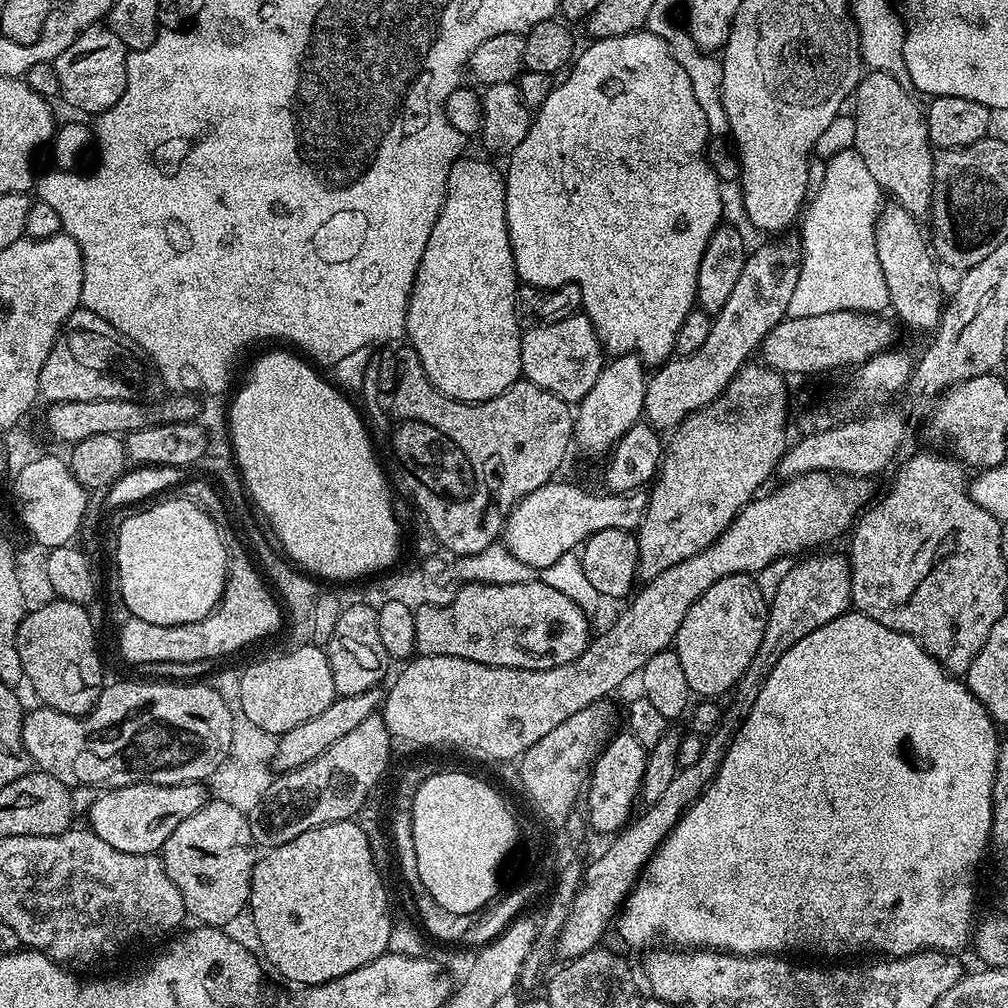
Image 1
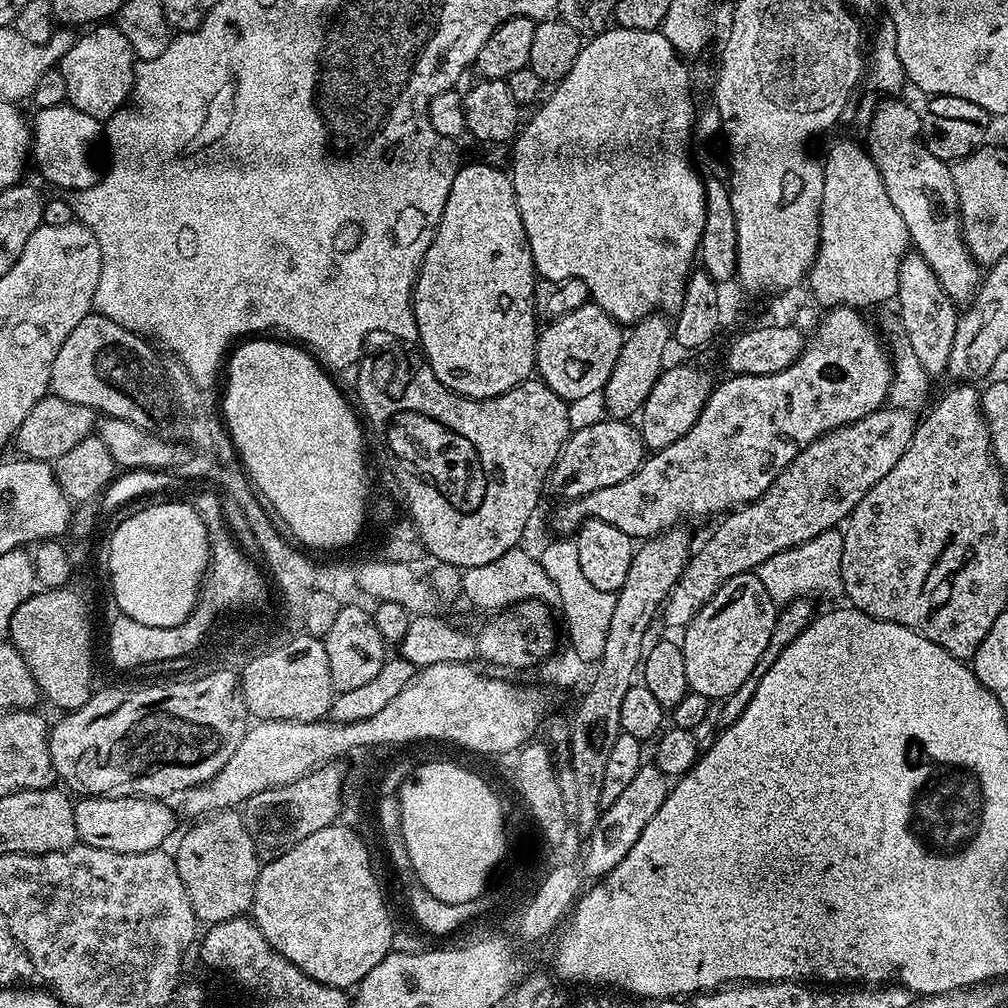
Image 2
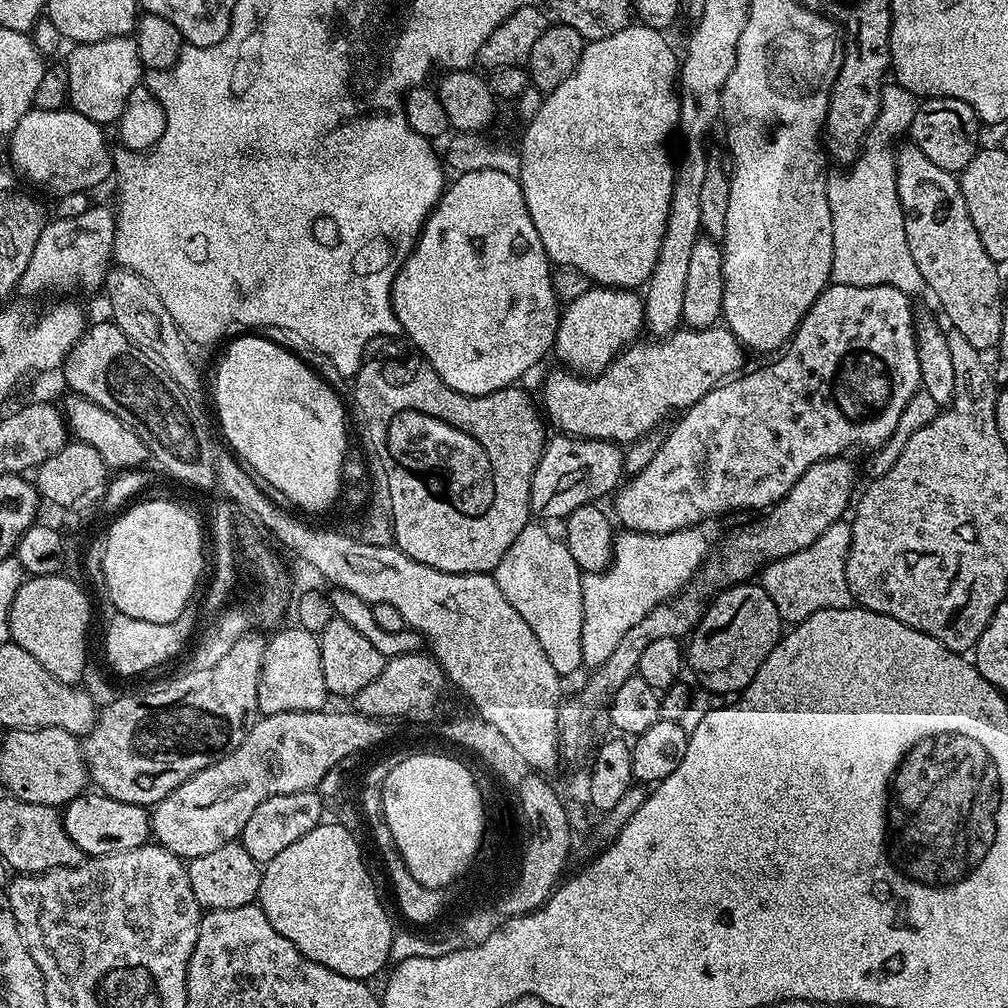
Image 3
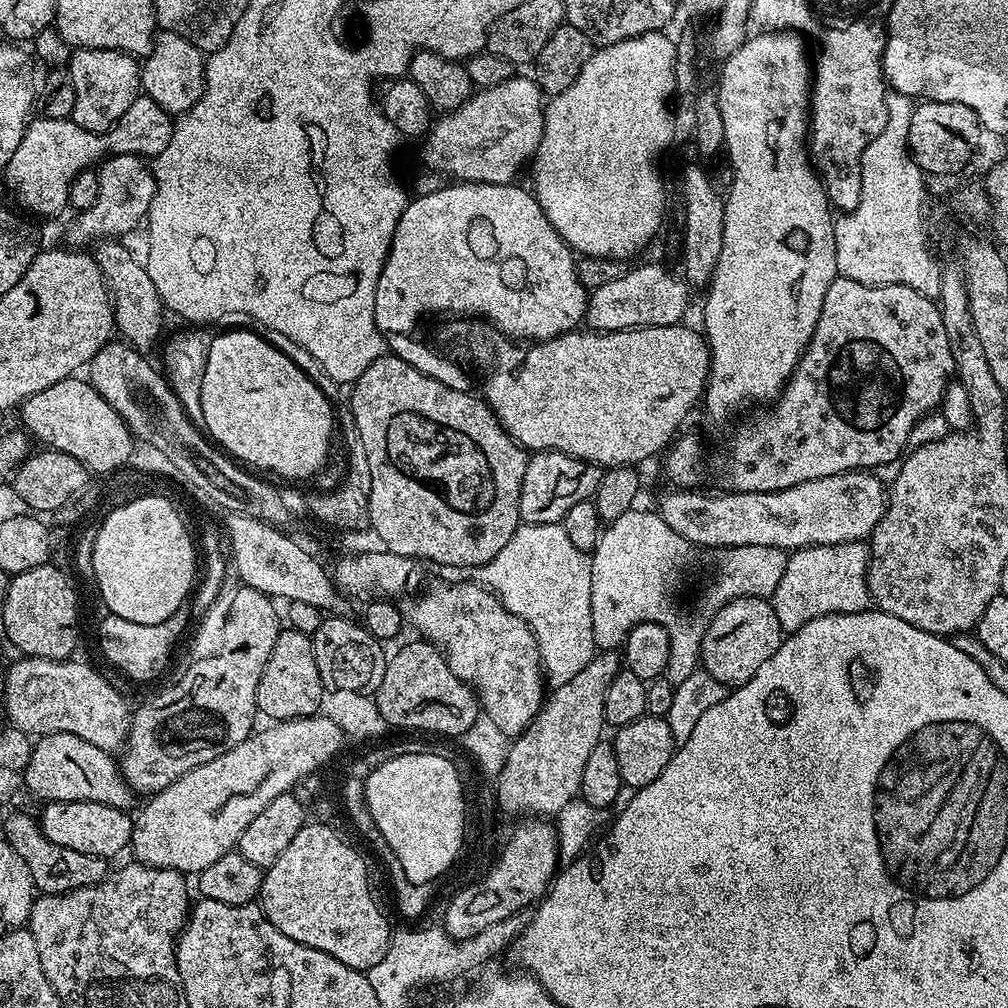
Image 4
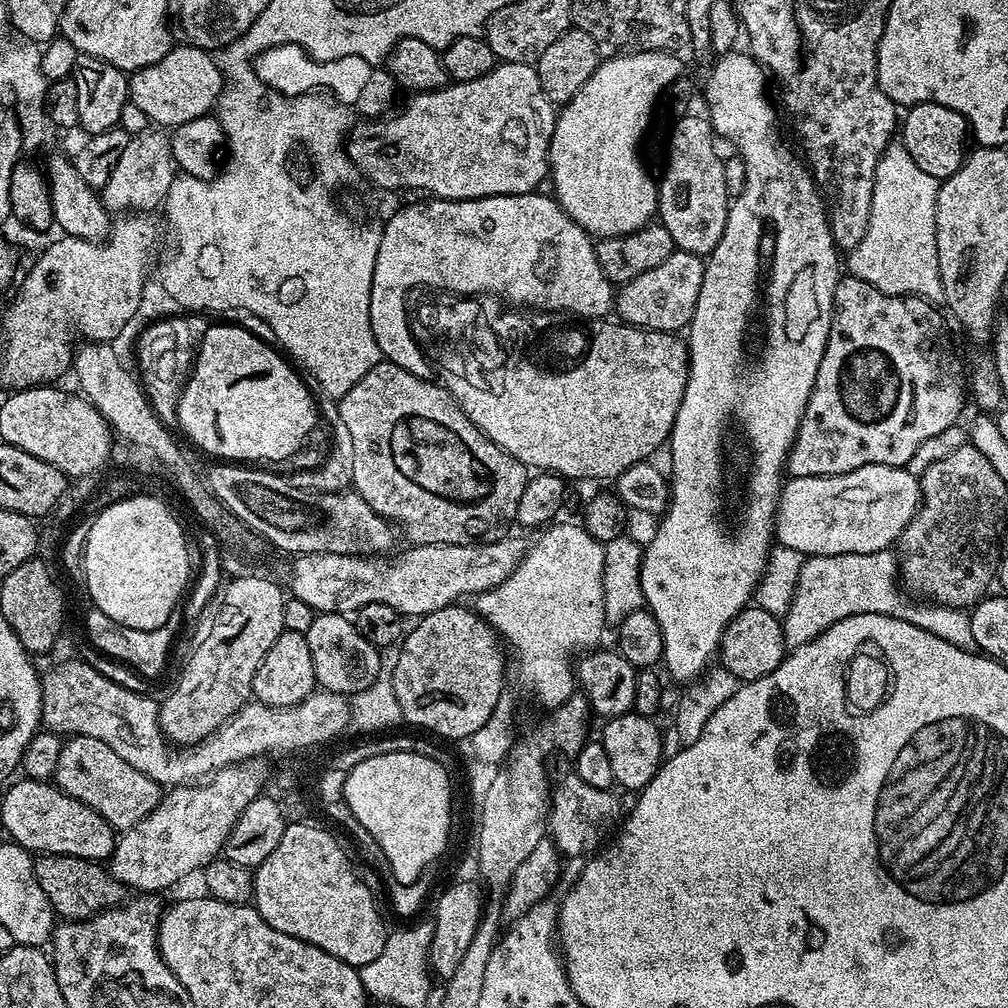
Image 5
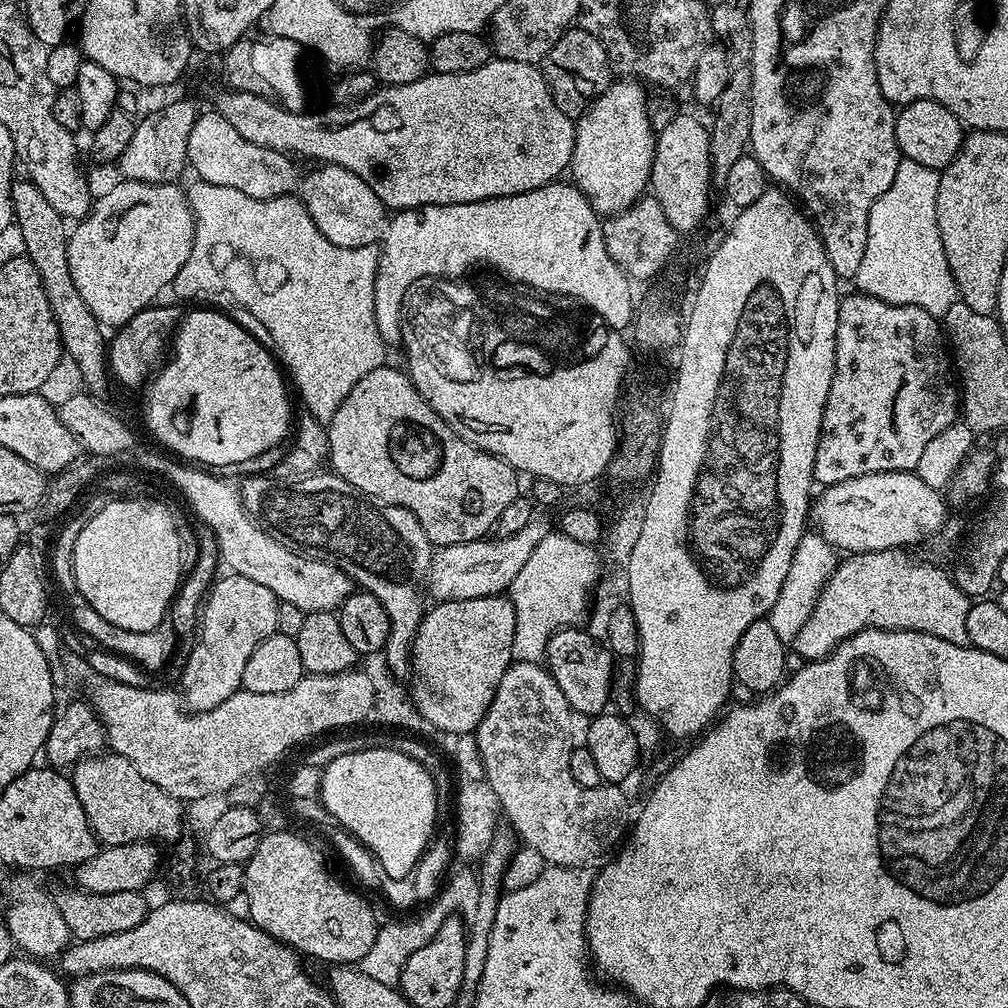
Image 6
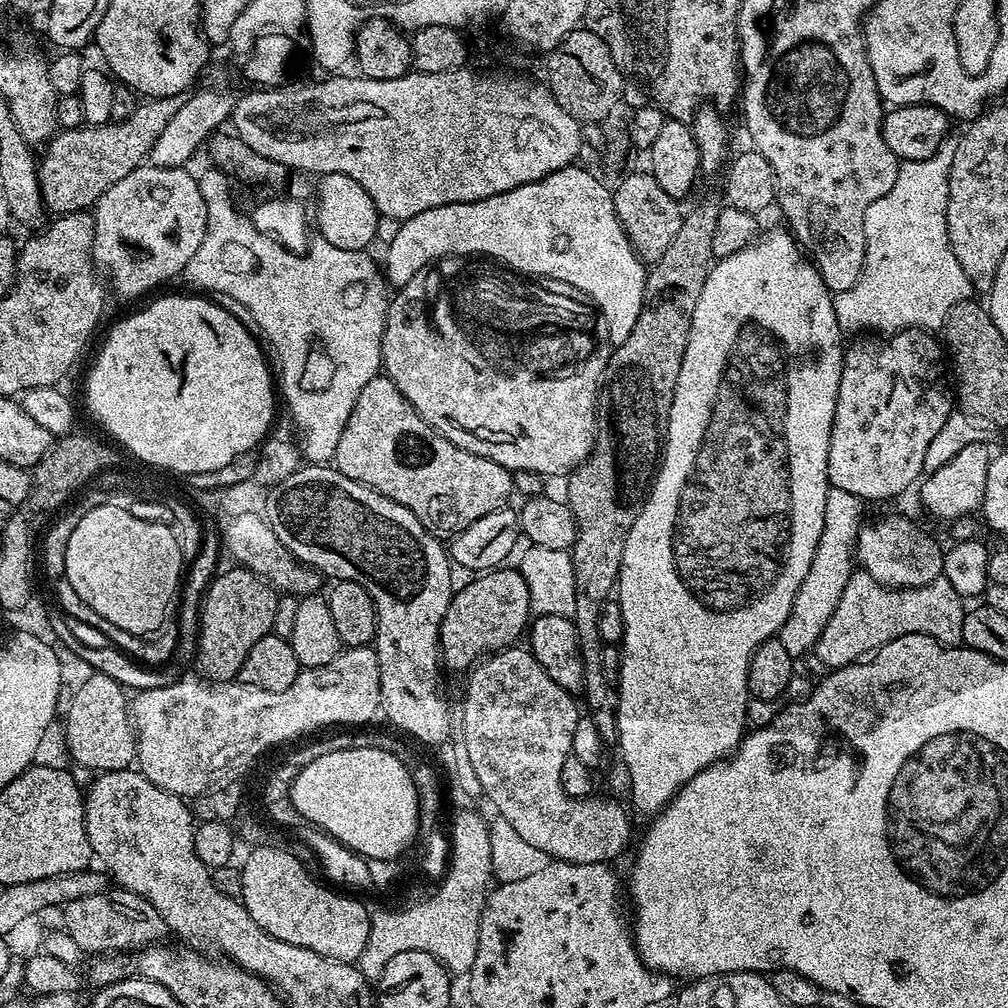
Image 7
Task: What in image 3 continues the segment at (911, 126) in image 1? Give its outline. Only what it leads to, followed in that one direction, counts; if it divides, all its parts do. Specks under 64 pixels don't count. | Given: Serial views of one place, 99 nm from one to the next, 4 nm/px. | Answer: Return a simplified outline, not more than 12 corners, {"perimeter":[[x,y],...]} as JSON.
{"perimeter":[[895,149],[910,258],[943,319],[995,349],[1006,314],[960,181]]}

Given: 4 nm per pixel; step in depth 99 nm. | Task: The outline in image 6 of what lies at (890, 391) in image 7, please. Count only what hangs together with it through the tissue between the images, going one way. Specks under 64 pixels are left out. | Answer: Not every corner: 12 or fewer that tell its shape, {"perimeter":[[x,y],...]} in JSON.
{"perimeter":[[845,295],[812,479],[911,472],[958,420],[941,321]]}

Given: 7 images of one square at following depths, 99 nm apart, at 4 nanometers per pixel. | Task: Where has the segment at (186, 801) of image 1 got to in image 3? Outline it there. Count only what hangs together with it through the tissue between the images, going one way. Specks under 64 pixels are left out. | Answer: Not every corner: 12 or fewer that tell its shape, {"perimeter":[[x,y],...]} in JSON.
{"perimeter":[[103,794],[62,808],[85,857],[149,843],[145,805]]}

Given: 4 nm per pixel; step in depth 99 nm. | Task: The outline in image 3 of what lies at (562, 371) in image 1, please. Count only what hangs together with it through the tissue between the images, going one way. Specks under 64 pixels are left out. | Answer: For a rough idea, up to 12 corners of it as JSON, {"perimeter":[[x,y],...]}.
{"perimeter":[[592,286],[563,307],[554,354],[596,375],[639,337],[643,297]]}

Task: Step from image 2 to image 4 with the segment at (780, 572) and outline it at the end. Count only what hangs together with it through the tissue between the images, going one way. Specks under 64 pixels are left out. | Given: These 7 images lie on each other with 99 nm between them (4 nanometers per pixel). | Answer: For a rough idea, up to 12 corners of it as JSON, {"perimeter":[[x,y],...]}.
{"perimeter":[[864,540],[795,549],[770,597],[781,633],[870,604]]}

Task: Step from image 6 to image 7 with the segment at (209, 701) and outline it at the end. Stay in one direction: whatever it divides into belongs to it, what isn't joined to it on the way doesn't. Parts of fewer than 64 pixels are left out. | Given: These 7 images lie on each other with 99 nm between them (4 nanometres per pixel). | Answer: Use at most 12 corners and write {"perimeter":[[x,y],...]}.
{"perimeter":[[221,571],[202,597],[194,660],[235,681],[272,631],[277,593],[255,573]]}

